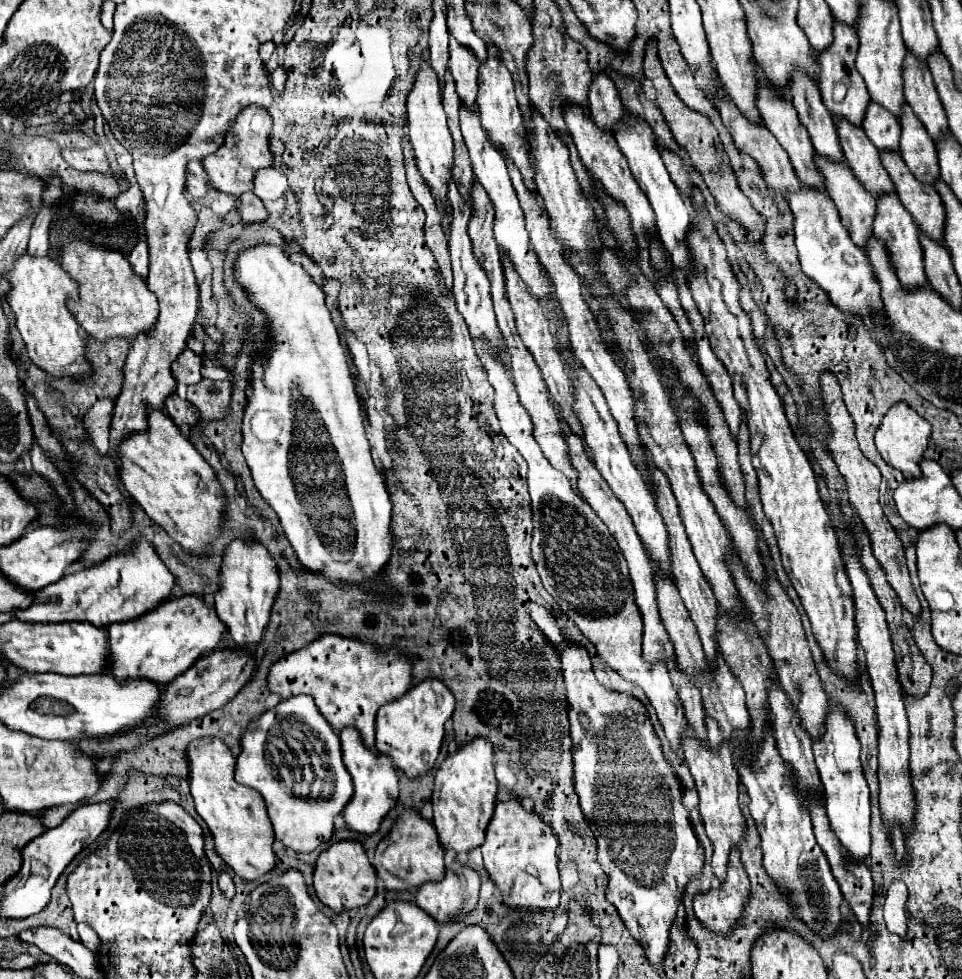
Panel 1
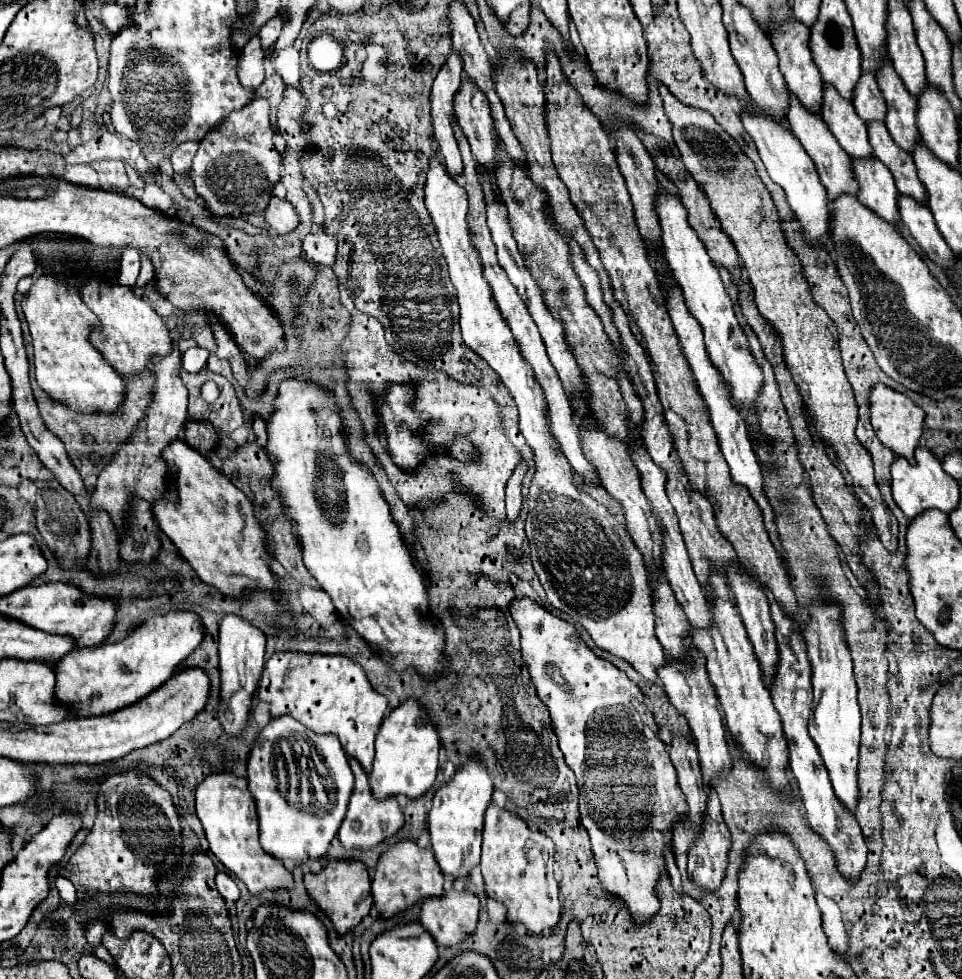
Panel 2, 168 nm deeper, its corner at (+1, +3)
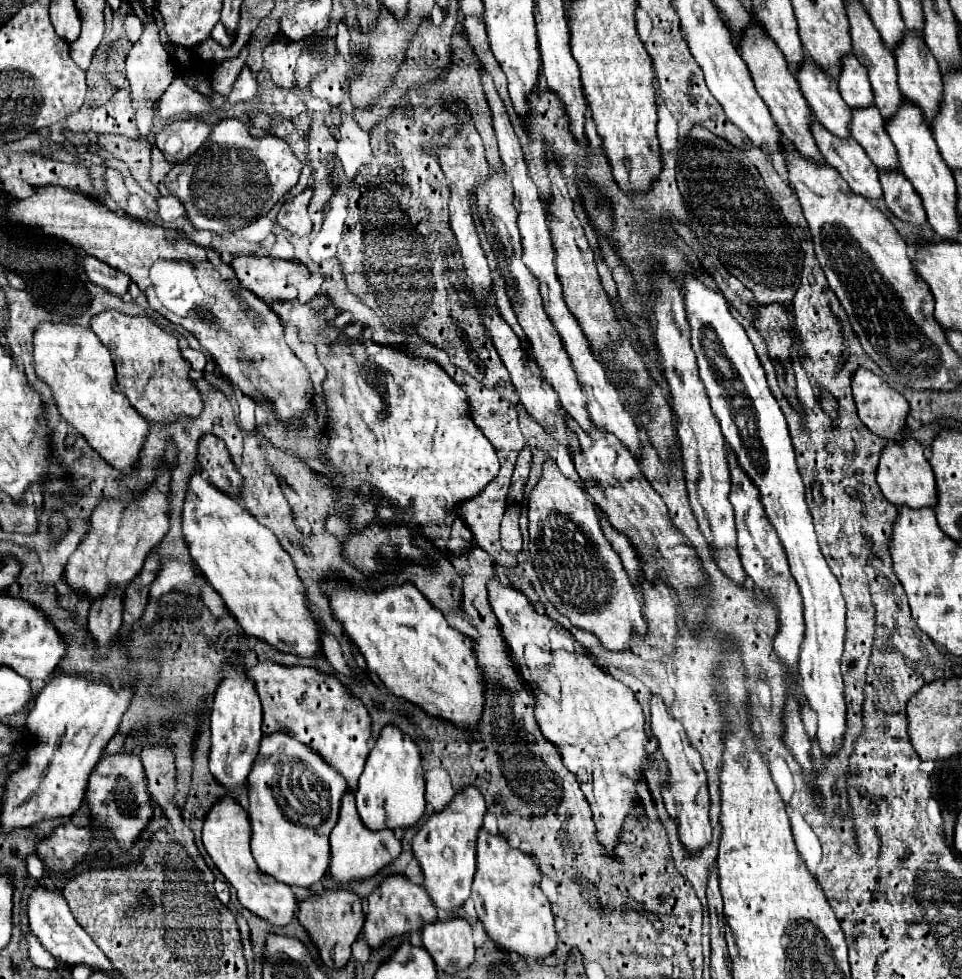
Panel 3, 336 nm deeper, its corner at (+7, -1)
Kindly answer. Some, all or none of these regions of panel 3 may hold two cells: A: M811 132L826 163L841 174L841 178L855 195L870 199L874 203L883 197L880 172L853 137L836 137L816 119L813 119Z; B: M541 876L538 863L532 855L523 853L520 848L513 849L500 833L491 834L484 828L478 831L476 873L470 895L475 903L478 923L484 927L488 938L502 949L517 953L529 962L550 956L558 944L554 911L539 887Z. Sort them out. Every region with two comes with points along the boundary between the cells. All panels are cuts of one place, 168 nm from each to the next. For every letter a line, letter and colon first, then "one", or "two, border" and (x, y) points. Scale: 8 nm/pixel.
A: one
B: one

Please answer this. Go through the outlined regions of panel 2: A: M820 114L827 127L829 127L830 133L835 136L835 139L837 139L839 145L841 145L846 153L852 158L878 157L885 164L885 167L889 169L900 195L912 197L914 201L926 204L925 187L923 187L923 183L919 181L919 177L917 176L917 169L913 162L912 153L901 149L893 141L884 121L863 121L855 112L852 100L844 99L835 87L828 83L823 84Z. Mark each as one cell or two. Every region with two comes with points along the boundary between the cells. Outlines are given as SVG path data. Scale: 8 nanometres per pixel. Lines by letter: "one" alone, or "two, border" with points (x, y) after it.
A: two, border (866, 122), (867, 141), (870, 144), (873, 155)

